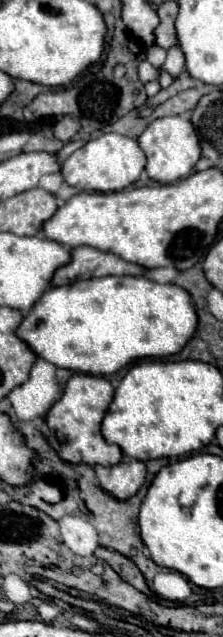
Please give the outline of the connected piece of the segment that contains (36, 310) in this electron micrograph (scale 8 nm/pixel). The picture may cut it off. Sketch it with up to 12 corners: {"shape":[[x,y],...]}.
{"shape":[[145,276],[49,288],[17,328],[95,376],[177,354],[189,292]]}

